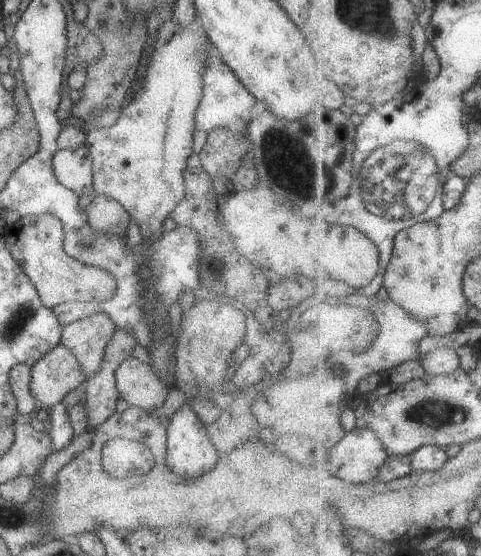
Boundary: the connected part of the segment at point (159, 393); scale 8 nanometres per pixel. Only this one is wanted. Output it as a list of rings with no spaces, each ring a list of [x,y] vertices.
[[[133,356],[127,357],[119,364],[114,378],[118,397],[124,399],[129,406],[145,411],[161,407],[168,393],[167,387],[155,375],[151,366],[141,363],[139,359],[133,359]]]

